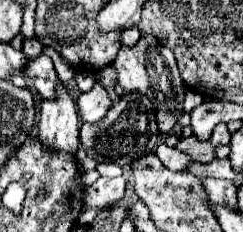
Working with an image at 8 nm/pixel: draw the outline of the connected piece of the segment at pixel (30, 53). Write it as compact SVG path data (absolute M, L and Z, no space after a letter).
M35 37L29 40L24 40L22 51L28 57L37 57L43 54L43 47L43 44L41 44L41 42L37 40L37 37Z

